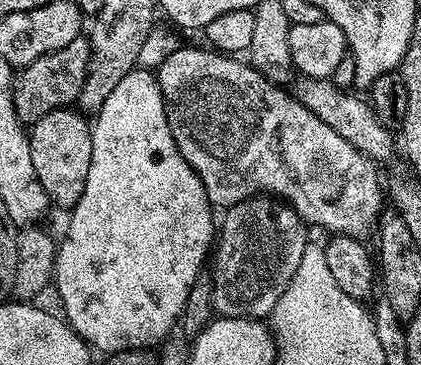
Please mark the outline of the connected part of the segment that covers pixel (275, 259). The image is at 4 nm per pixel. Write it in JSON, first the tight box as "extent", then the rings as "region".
{"extent":[212,195,308,318],"region":[[[269,195],[250,197],[247,201],[229,206],[225,213],[226,218],[223,221],[221,218],[216,248],[212,253],[214,312],[220,317],[269,318],[276,303],[280,303],[280,295],[284,295],[288,283],[292,283],[292,275],[296,275],[296,267],[300,267],[300,258],[304,256],[308,244],[306,238],[308,226],[300,214],[291,209],[285,201]]]}

